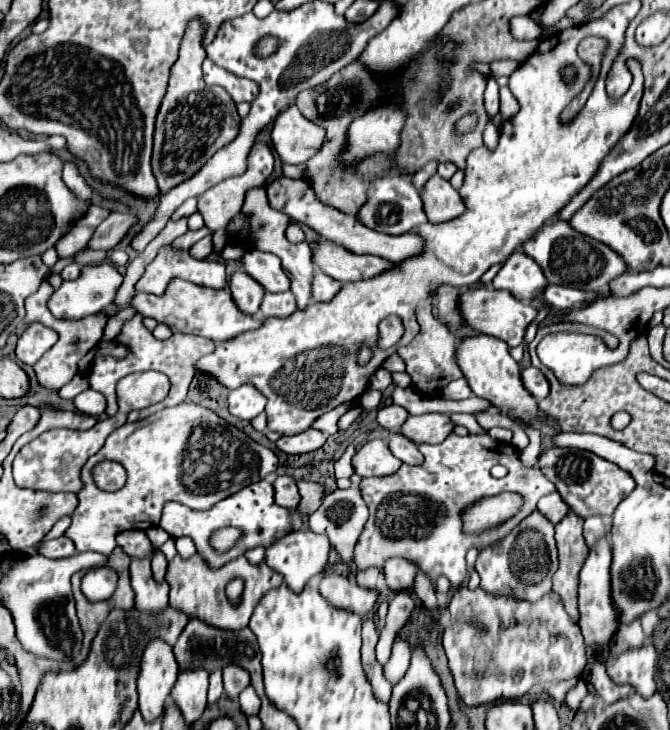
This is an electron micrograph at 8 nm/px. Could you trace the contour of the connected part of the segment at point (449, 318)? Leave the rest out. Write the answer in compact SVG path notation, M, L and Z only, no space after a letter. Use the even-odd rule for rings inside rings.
M440 284L440 288L436 288L432 292L432 308L438 310L438 318L444 320L448 324L448 328L456 334L456 340L460 342L464 336L474 336L474 334L480 334L480 332L468 332L468 328L464 328L460 324L460 312L456 312L458 304L460 304L460 290L454 288L454 286L444 286Z

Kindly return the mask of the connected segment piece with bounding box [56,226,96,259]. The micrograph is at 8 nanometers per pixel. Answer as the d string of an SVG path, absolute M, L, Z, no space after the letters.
M75 226L70 229L56 244L59 258L73 256L82 248L87 247L95 229L90 226Z

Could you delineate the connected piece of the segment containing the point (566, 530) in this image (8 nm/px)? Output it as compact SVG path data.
M568 512L566 518L556 524L556 542L558 542L558 570L552 576L552 590L560 596L568 616L574 622L580 620L578 612L578 574L588 558L588 546L582 536L584 520L574 512Z

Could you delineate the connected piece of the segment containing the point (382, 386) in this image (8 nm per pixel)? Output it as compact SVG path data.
M378 368L378 370L374 372L372 380L370 380L370 388L382 390L382 392L384 392L390 384L392 384L392 372L386 370L386 368Z

